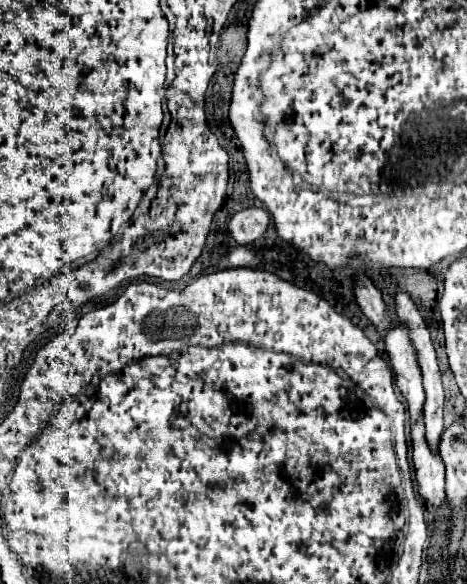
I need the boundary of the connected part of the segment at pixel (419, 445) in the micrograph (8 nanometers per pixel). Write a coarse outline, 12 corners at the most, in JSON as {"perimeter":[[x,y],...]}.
{"perimeter":[[425,425],[411,427],[419,499],[445,503],[445,465],[425,441]]}

